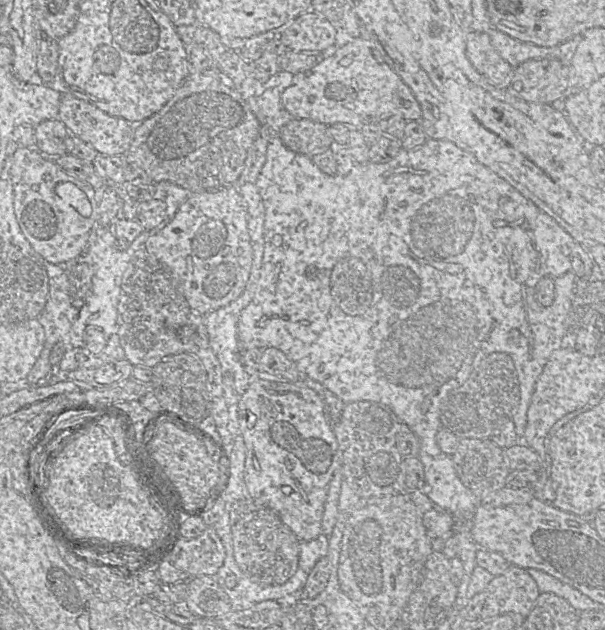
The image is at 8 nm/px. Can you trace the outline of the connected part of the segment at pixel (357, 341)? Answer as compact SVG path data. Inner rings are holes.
M270 87L259 97L260 108L265 115L269 135L266 161L255 183L265 207L264 254L255 295L249 305L242 310L237 322L237 338L241 351L253 348L277 348L294 363L304 378L321 383L345 404L355 401L382 403L388 406L401 422L406 423L413 430L420 440L418 457L425 472L424 493L431 499L434 507L446 510L455 520L453 535L455 534L459 542L459 558L463 563L464 574L457 585L454 609L464 609L468 601L466 592L477 566L476 555L479 546L471 534L471 521L480 500L461 482L454 469L451 456L446 455L436 442L436 434L442 427L440 406L448 392L466 382L484 358L492 353L506 353L513 360L520 385L520 402L513 414L513 422L519 441L523 440L527 411L537 380L552 352L567 344L567 317L577 279L571 271L570 260L570 252L575 240L553 218L520 194L507 181L480 163L472 154L448 141L430 138L417 148L408 150L402 148L398 155L389 162L368 161L354 164L347 175L325 174L310 157L294 152L283 144L279 135L280 130L294 117L282 105L282 92L283 89L280 87ZM545 276L554 278L555 295L550 306L541 306L537 301L537 284Z

